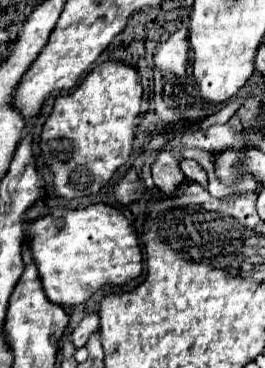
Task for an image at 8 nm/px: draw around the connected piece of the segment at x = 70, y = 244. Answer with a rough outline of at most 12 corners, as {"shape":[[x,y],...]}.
{"shape":[[104,203],[38,217],[44,293],[64,307],[142,271],[130,221]]}

